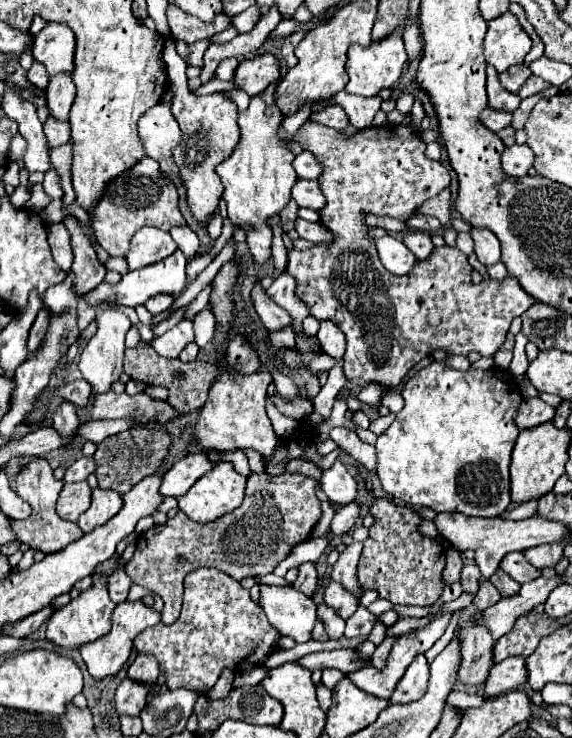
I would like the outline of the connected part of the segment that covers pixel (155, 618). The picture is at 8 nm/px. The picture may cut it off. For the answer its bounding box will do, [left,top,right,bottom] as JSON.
[80,600,162,680]

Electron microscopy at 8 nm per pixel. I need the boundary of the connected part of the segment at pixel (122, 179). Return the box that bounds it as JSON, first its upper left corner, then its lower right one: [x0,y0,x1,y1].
[90,156,186,258]

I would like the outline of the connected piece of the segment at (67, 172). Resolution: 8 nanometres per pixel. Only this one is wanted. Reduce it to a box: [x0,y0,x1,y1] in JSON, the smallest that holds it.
[50,142,74,204]

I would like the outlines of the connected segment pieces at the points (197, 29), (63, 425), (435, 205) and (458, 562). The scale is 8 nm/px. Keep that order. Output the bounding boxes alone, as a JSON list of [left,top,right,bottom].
[[168,6,230,44],[52,402,80,434],[420,188,452,226],[444,548,462,586]]

